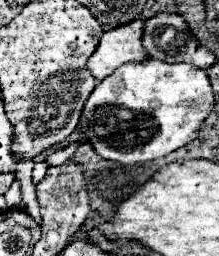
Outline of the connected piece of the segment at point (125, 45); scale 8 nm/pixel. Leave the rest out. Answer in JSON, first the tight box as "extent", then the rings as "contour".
{"extent":[88,20,148,80],"contour":[[[134,20],[126,26],[104,32],[96,52],[90,56],[88,70],[96,80],[104,80],[116,68],[126,62],[142,62],[148,58],[148,52],[142,46],[144,20]]]}

